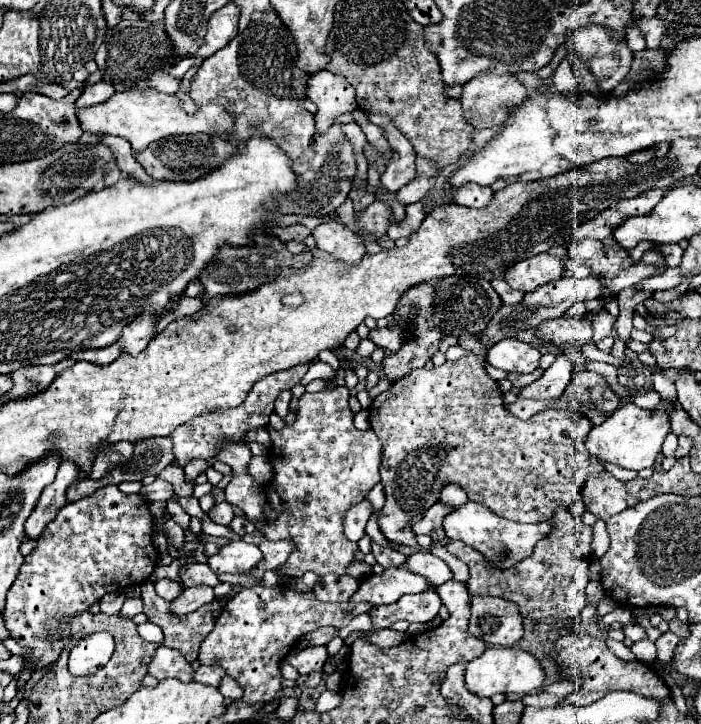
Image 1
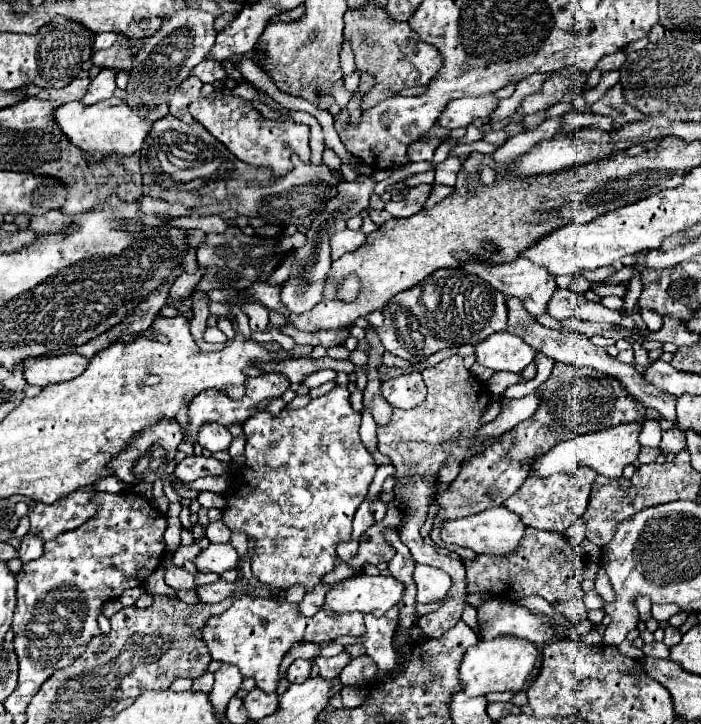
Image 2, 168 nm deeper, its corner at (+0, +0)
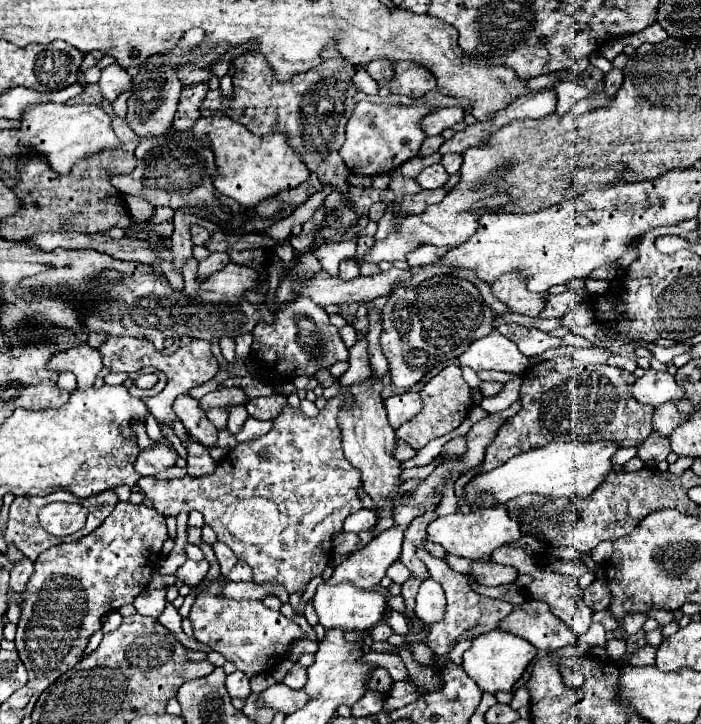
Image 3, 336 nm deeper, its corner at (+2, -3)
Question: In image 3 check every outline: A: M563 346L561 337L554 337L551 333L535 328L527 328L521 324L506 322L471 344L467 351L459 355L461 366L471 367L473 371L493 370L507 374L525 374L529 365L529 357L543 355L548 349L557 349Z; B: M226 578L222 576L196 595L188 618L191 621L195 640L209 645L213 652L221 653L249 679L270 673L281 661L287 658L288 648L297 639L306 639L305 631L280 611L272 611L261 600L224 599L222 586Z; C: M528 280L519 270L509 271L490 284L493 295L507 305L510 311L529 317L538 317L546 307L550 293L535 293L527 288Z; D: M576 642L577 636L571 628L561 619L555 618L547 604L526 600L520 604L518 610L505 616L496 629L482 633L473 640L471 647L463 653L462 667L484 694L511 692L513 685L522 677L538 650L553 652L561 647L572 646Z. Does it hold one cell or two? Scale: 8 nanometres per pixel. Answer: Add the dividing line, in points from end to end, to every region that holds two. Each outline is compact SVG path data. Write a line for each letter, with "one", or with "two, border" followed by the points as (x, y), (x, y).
A: two, border (495, 330), (509, 338), (528, 358)
B: one
C: one
D: two, border (496, 629), (511, 632), (525, 638), (537, 650)

